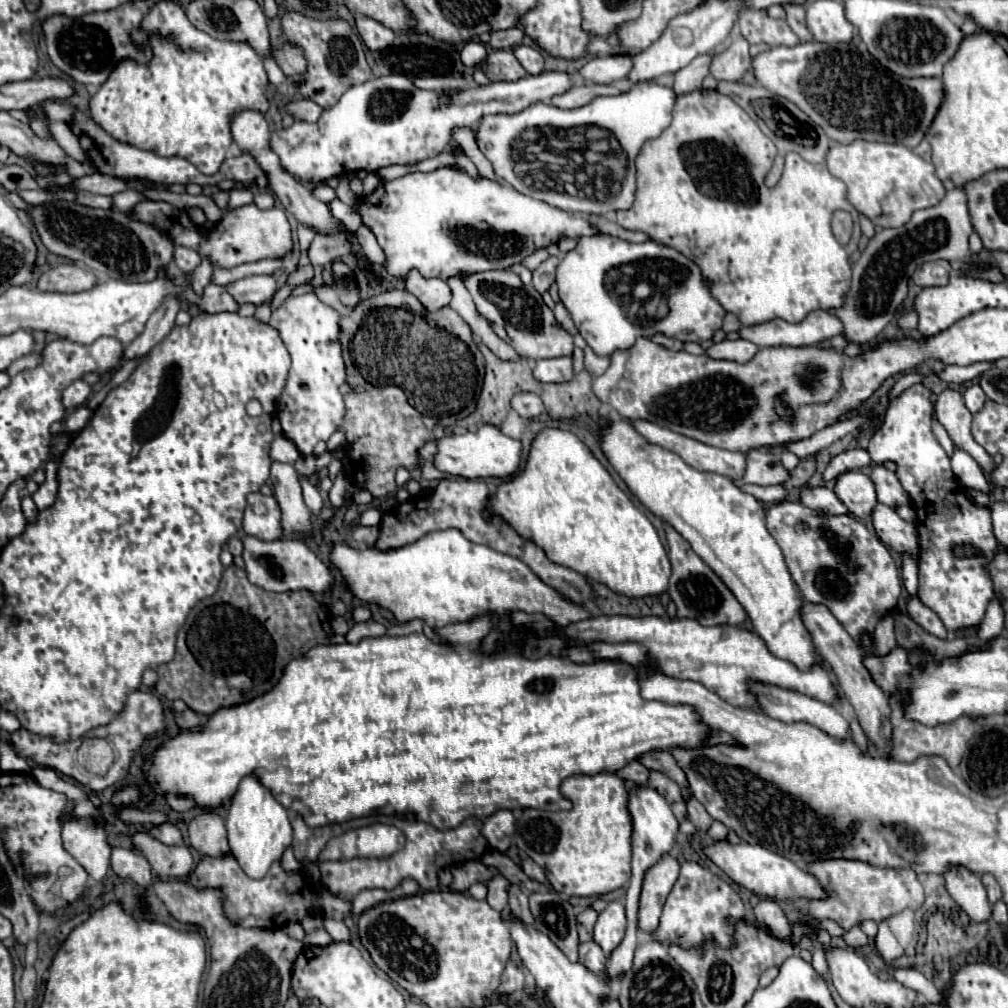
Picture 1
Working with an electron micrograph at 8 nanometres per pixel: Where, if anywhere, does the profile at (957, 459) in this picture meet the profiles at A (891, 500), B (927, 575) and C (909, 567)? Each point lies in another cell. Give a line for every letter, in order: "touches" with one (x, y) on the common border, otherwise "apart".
A: apart
B: touches (956, 475)
C: apart

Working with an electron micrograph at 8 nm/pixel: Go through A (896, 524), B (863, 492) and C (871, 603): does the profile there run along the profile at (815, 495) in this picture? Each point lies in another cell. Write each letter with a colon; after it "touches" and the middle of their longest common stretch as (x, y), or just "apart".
A: apart
B: touches (838, 498)
C: touches (818, 512)

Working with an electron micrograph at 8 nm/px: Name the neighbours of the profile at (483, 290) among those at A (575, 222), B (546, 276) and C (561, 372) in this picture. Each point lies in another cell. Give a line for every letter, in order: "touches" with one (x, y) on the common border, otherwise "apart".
A: touches (486, 270)
B: touches (535, 289)
C: touches (553, 357)

